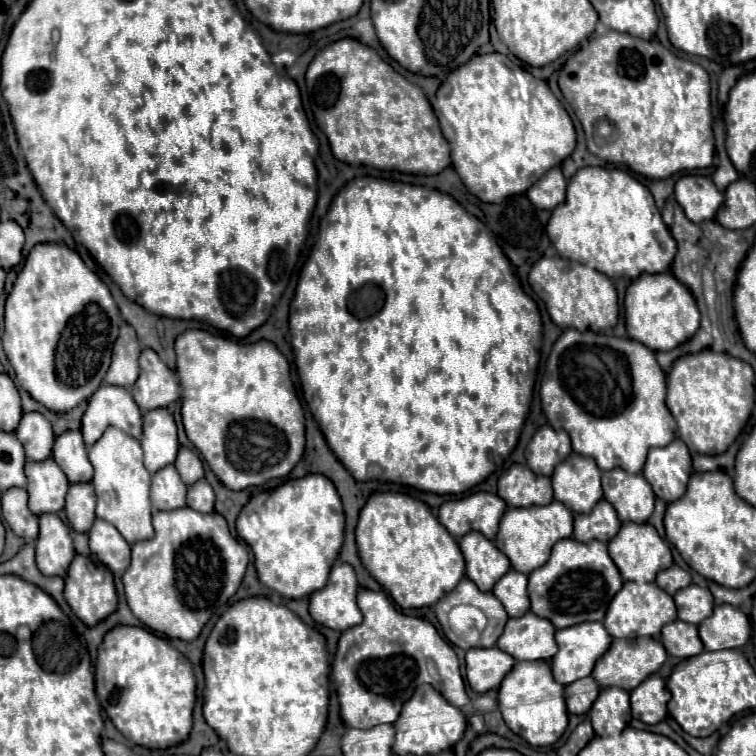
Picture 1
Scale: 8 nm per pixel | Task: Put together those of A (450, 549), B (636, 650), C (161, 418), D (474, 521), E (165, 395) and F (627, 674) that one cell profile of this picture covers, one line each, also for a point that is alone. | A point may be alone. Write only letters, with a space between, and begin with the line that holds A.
A
B F
C
D
E

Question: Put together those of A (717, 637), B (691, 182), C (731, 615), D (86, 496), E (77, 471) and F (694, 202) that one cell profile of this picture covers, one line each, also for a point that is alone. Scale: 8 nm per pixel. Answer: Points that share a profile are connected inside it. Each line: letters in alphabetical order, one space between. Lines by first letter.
A C
B F
D
E

